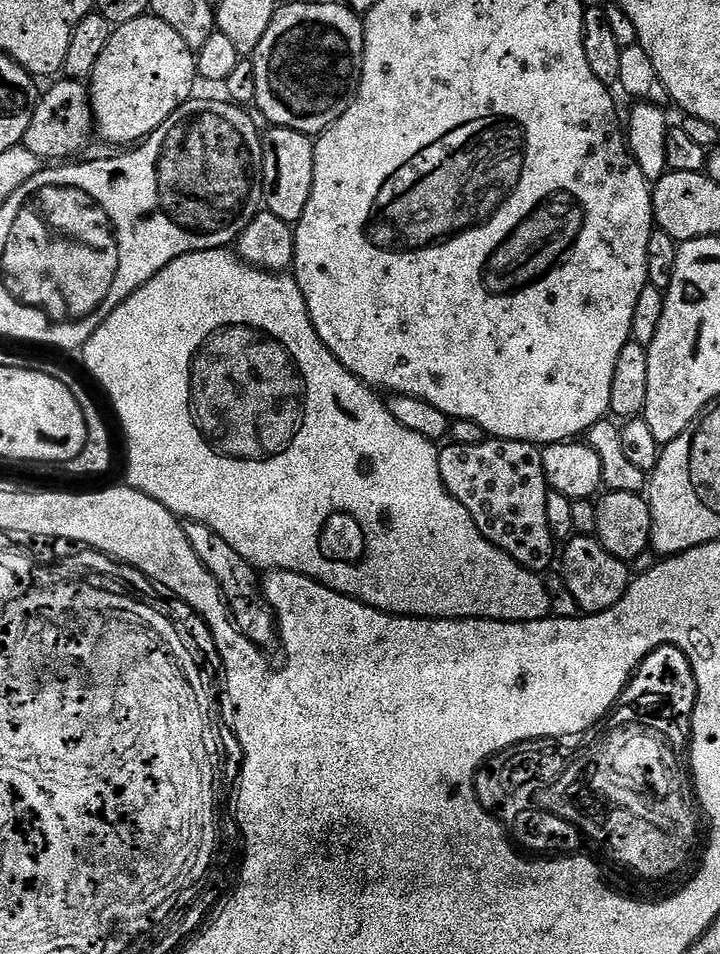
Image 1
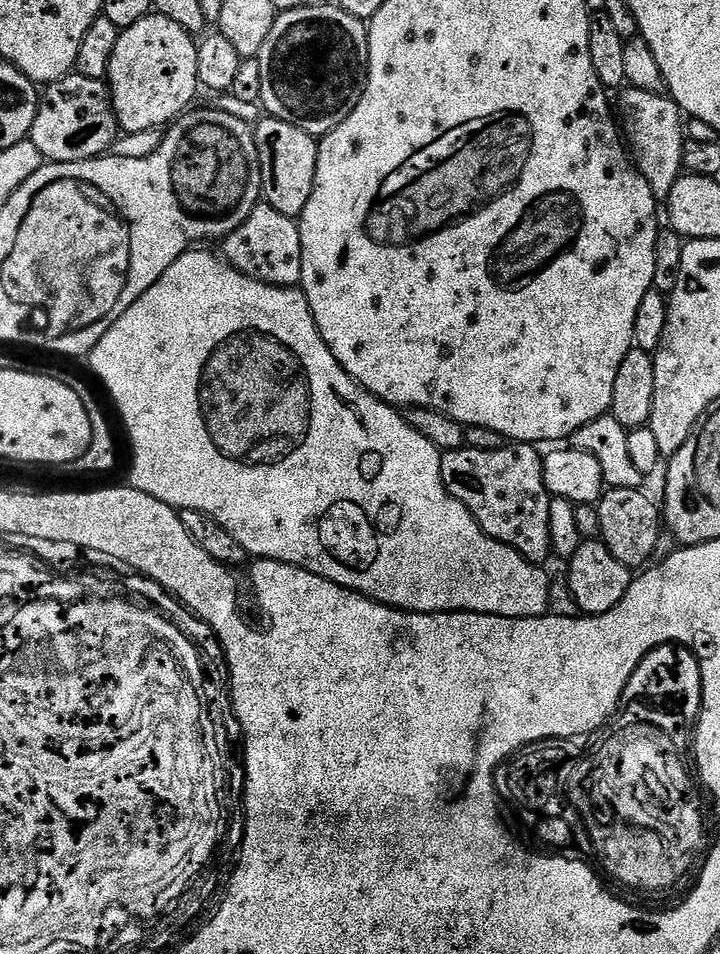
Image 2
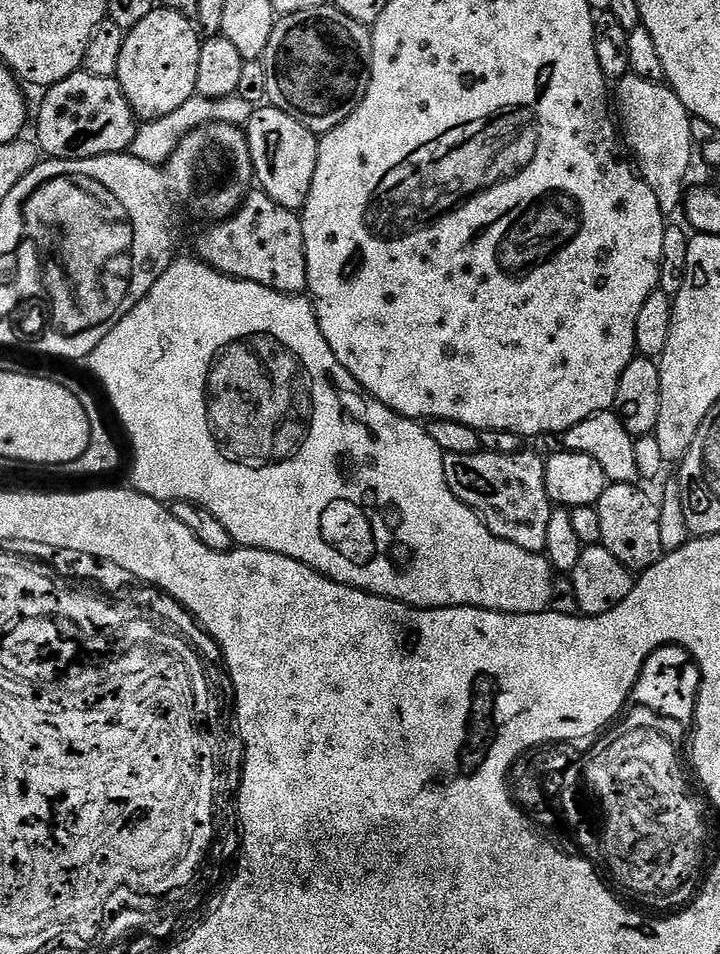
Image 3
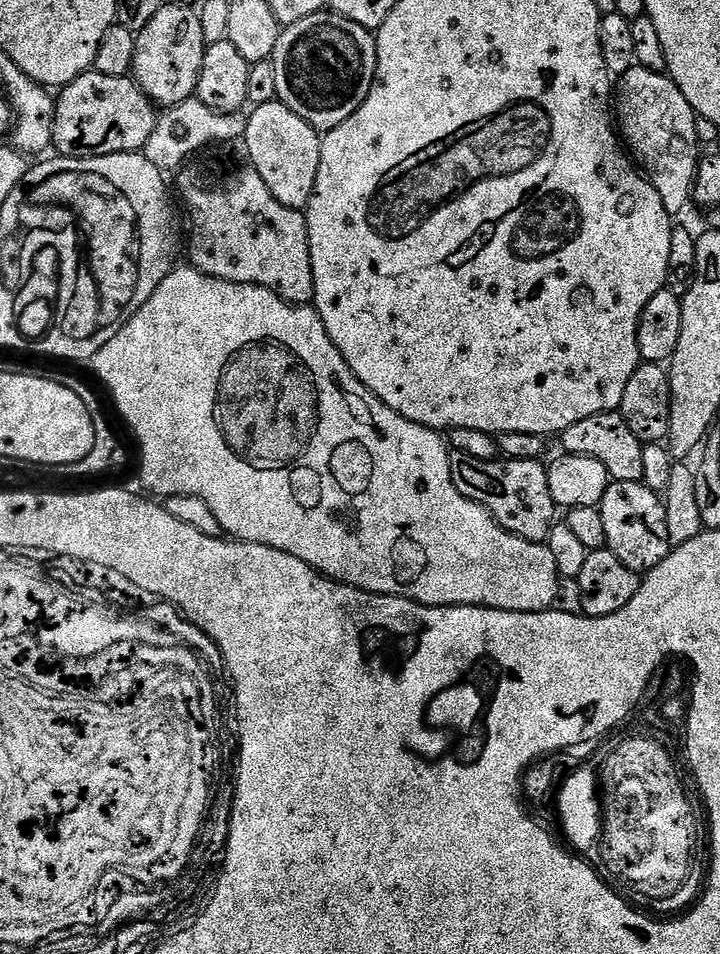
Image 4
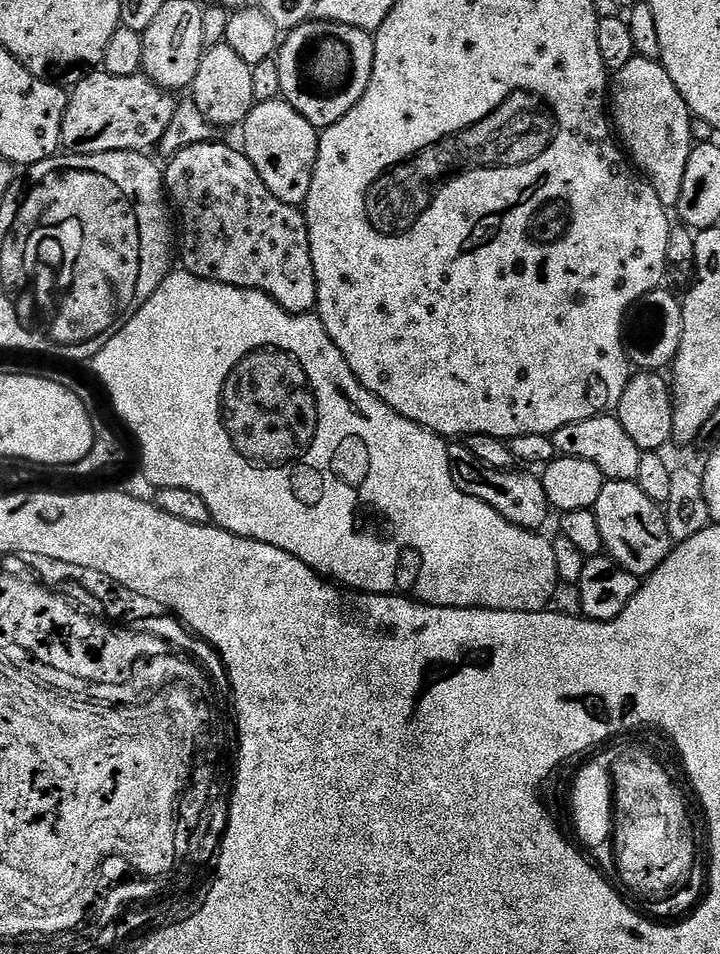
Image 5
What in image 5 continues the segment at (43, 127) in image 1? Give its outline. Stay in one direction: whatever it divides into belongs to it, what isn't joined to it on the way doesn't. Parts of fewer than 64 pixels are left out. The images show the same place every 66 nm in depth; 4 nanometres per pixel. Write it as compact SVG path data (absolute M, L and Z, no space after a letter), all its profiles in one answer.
M92 70L85 80L80 80L76 84L76 89L71 89L68 97L68 105L66 106L66 114L62 118L62 134L60 135L60 143L65 153L74 156L93 156L94 154L106 154L107 152L143 152L155 149L163 135L166 134L170 127L170 122L173 121L176 107L178 105L177 98L172 96L173 93L167 88L160 88L149 76L137 74L135 76L115 76L103 70Z

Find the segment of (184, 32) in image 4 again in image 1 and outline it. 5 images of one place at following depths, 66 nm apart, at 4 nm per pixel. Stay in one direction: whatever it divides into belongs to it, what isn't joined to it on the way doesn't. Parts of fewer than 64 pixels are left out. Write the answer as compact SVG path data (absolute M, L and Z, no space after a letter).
M145 14L113 27L110 42L106 42L106 50L102 50L102 58L98 58L98 66L94 66L90 77L92 113L96 116L99 135L105 141L121 146L143 141L154 129L162 126L162 122L166 122L178 106L193 99L192 87L195 84L198 84L196 52L186 46L186 42L182 42L182 38L171 26L166 26L166 22Z

